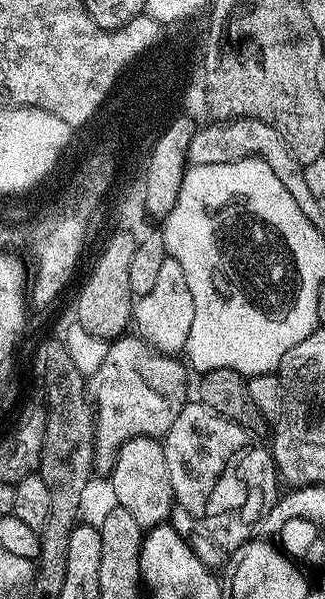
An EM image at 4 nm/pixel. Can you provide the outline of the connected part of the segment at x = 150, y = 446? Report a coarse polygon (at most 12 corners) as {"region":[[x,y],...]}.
{"region":[[136,436],[111,473],[118,505],[142,530],[175,507],[165,446]]}

